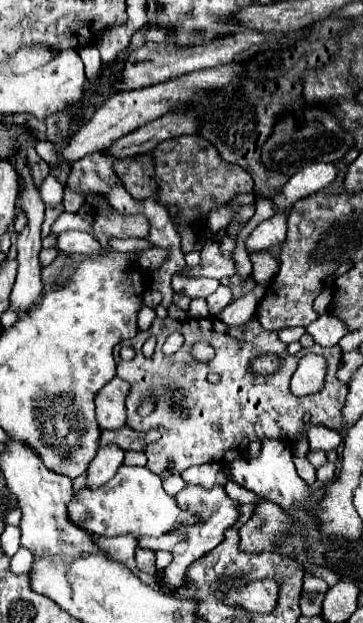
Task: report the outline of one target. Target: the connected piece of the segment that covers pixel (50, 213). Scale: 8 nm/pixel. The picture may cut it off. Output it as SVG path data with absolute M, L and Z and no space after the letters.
M61 204L58 208L46 207L45 209L45 217L43 221L43 232L41 232L41 236L45 238L45 236L49 236L49 230L51 230L51 224L59 218L59 216L64 212L64 206Z

